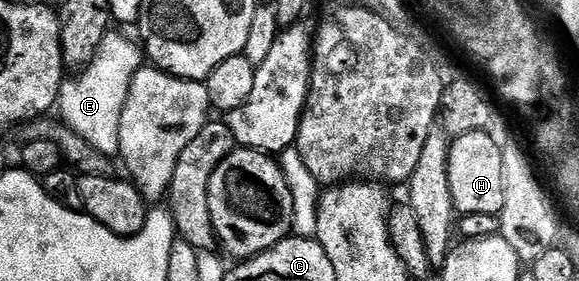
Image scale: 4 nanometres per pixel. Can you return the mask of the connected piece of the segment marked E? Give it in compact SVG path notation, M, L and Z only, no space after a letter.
M108 33L93 61L88 67L78 72L79 79L64 82L59 91L57 111L60 111L62 122L73 128L79 136L97 153L108 157L119 154L119 126L121 113L125 109L125 101L129 97L129 89L133 77L144 66L145 55L140 44L123 35Z

